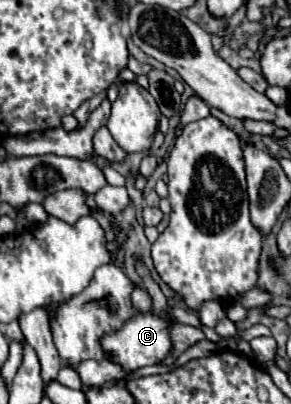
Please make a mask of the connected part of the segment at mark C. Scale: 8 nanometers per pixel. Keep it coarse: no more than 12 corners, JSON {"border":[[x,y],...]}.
{"border":[[136,315],[100,345],[124,371],[158,363],[172,349],[158,315]]}

